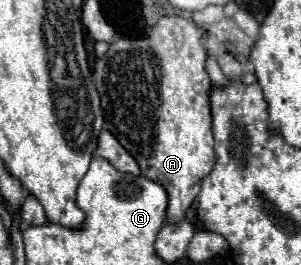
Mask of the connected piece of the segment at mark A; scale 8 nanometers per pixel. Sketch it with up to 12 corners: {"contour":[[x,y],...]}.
{"contour":[[203,30],[95,62],[105,128],[185,218],[215,164]]}

